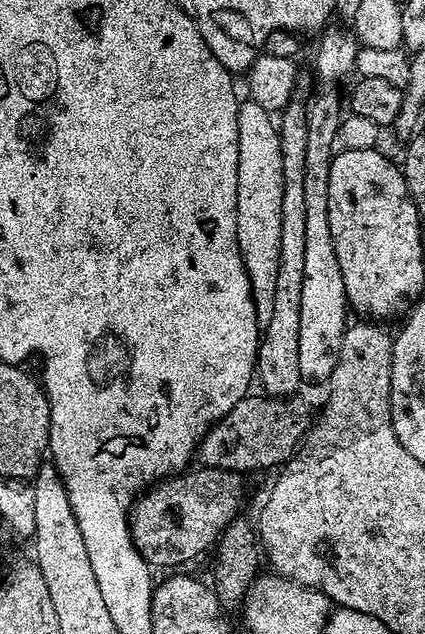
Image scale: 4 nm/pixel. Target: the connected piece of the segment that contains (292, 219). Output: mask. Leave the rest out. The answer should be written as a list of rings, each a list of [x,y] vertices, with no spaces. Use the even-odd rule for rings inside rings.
[[[297,102],[284,109],[279,120],[281,153],[283,154],[283,214],[281,215],[281,245],[279,246],[279,274],[275,278],[275,310],[267,317],[263,335],[257,345],[257,367],[259,380],[273,394],[289,394],[303,377],[299,370],[299,310],[303,298],[303,261],[307,238],[307,206],[303,202],[303,174],[307,154],[306,113]]]

